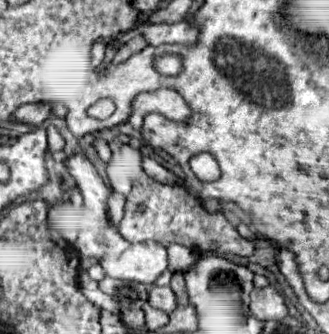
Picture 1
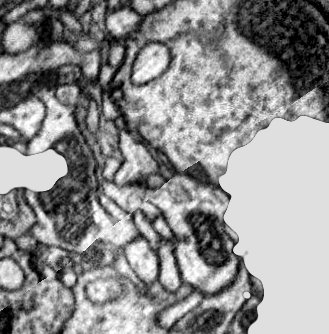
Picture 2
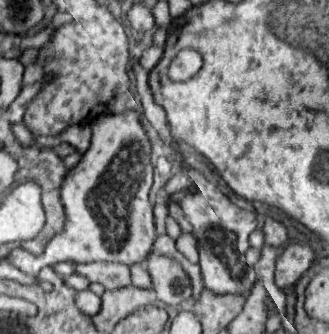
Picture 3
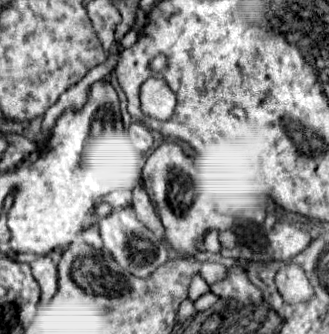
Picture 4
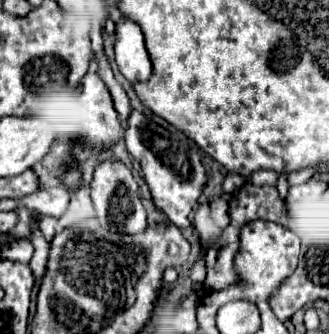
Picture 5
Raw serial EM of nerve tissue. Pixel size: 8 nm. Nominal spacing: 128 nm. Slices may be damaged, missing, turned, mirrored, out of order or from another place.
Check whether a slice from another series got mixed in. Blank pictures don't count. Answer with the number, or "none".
none

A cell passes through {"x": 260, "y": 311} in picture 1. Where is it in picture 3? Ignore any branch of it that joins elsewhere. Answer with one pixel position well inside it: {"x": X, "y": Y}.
{"x": 298, "y": 257}

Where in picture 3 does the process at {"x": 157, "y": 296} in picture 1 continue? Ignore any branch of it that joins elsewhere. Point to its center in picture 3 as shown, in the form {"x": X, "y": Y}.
{"x": 170, "y": 280}

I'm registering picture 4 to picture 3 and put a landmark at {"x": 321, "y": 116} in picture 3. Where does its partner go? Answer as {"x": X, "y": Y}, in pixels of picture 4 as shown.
{"x": 293, "y": 107}

